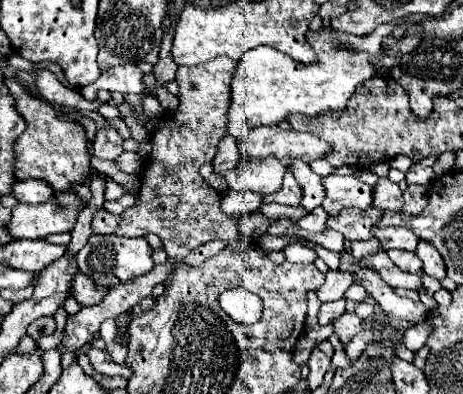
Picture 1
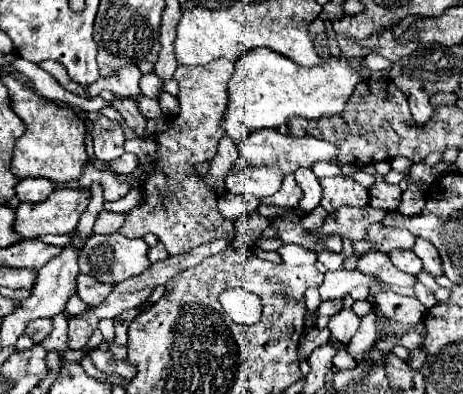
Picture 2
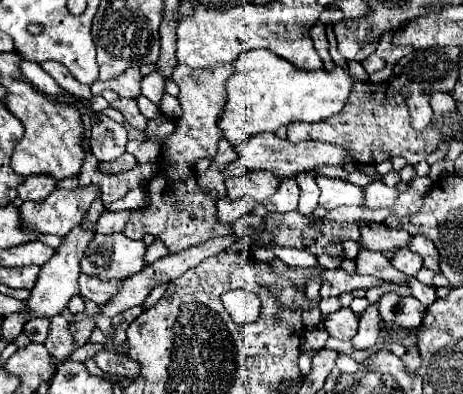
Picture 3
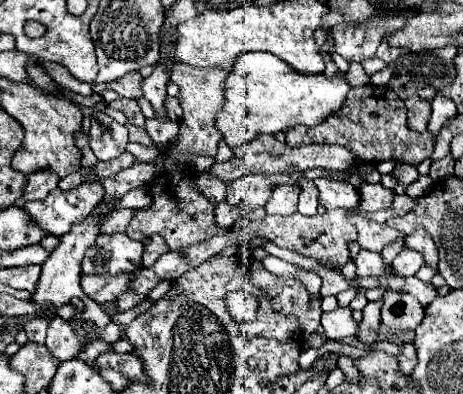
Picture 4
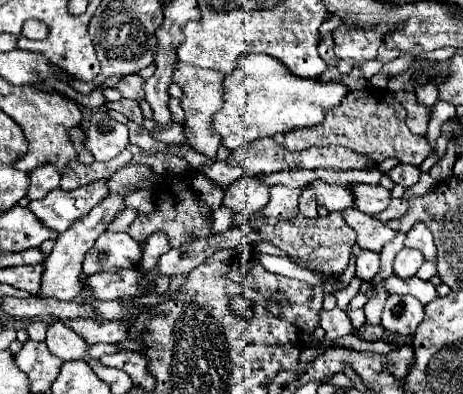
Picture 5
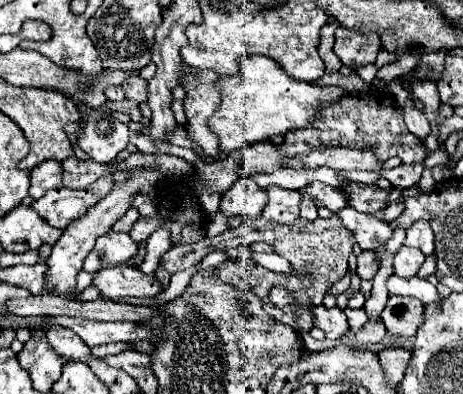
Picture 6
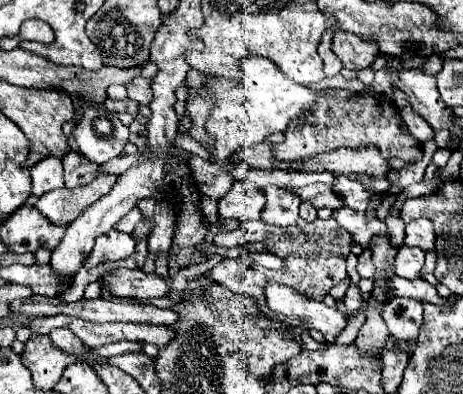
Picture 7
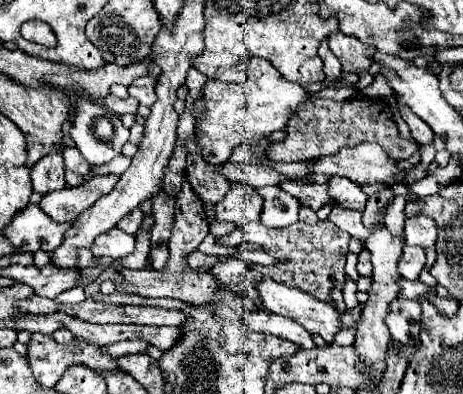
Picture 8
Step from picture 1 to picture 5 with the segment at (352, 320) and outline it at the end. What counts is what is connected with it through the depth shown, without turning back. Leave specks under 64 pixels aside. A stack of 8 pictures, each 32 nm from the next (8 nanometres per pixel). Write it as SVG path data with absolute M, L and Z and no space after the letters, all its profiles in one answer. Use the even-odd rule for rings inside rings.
M334 308L334 310L320 310L320 328L324 328L326 332L326 338L328 340L338 340L346 334L354 334L354 328L352 328L352 322L346 314L346 310L340 310L340 308Z

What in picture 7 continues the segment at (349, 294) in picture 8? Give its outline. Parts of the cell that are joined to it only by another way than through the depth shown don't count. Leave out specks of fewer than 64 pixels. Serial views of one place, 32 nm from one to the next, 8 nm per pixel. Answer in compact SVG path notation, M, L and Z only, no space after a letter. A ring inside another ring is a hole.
M350 282L348 290L346 290L346 294L344 294L344 304L346 304L348 310L358 310L360 304L362 304L362 300L360 300L360 290L358 290L358 286L352 284L352 282Z

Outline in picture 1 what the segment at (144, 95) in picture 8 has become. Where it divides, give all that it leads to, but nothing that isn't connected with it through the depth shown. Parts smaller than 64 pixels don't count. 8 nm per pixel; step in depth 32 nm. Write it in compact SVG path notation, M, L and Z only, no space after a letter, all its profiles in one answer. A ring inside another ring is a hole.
M124 64L112 68L112 72L102 74L94 84L82 88L82 96L86 100L94 100L98 90L110 90L120 94L140 94L142 92L142 72L136 64Z

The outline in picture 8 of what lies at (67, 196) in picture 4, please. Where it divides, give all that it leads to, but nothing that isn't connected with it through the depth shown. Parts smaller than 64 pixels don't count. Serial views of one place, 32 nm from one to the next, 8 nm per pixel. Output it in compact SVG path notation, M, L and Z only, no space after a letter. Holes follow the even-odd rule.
M116 174L96 176L88 182L84 182L82 186L62 188L62 190L46 194L40 202L40 208L48 216L52 216L52 220L56 220L56 222L72 222L84 210L88 210L98 198L112 192L116 182L118 182Z

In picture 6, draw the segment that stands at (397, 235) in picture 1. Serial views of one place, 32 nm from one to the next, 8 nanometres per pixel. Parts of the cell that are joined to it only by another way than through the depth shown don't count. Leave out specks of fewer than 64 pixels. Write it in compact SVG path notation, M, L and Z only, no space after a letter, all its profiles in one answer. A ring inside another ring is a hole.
M348 206L338 210L336 214L338 214L342 226L354 234L354 238L362 250L374 250L378 244L384 244L392 236L392 228L386 222L382 222L370 214L360 214Z

